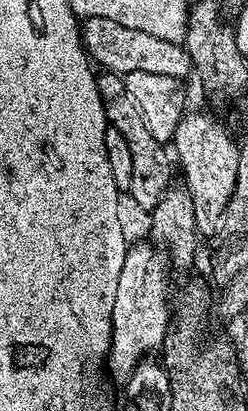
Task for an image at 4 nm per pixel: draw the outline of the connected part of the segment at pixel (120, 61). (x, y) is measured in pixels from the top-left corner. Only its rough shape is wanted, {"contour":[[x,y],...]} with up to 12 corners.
{"contour":[[86,17],[88,57],[108,73],[192,75],[182,43]]}

